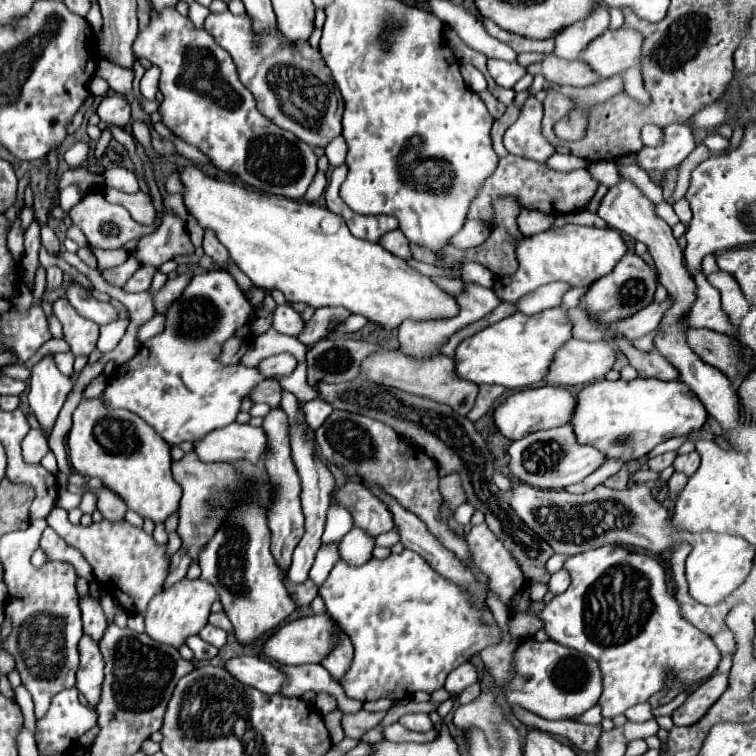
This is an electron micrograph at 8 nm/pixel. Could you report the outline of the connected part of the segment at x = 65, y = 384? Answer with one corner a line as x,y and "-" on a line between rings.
46,356
32,368
30,376
30,392
28,392
28,402
34,412
34,416
40,422
40,430
50,436
58,412
72,390
72,380
56,368
52,356

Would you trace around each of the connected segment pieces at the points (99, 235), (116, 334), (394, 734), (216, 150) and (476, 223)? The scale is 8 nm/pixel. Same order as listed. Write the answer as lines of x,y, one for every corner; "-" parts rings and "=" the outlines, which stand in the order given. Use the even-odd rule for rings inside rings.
88,192
72,210
70,210
70,218
74,224
80,226
80,230
84,232
86,240
90,242
92,248
102,248
102,250
114,250
114,248
122,248
124,244
128,244
132,238
136,236
148,235
156,226
140,226
138,222
132,220
132,216
128,214
128,210
124,206
118,204
110,204
106,202
102,192
=
114,320
110,324
104,324
100,326
100,338
98,338
98,350
102,354
106,352
112,352
118,342
122,340
124,332
126,332
126,326
128,326
128,320
=
398,722
384,728
384,738
392,742
430,742
430,740
436,740
436,736
438,736
436,728
432,728
430,732
412,732
400,726
=
166,8
162,12
152,12
150,24
138,34
134,42
134,54
137,58
150,60
154,66
160,68
160,92
164,94
164,100
160,104
162,122
170,130
174,130
184,142
208,154
212,164
220,170
238,174
240,180
254,190
292,200
298,200
306,194
306,188
316,174
316,154
312,146
304,144
294,134
278,128
272,120
258,112
254,96
238,80
238,72
230,54
216,44
214,36
210,36
206,30
196,30
192,22
180,16
174,8
=
466,220
462,230
454,238
450,238
450,244
460,250
476,248
488,238
490,230
492,230
492,226
486,224
486,220

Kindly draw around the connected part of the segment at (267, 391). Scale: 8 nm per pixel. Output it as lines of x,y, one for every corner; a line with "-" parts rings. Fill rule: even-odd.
264,380
262,384
258,384
258,388
254,388
254,392
250,392
248,400
252,402
266,402
270,408
280,408
280,400
282,398
282,386
280,384
270,384
270,380

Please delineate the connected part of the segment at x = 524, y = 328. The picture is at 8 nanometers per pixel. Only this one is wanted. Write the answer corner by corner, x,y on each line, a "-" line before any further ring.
550,308
532,316
512,314
500,322
488,324
468,340
462,340
454,352
454,364
462,380
474,384
500,384
506,388
528,388
538,384
548,370
554,352
570,340
570,322
564,308

